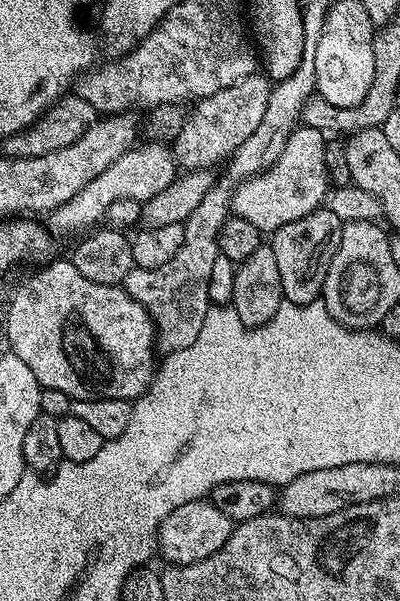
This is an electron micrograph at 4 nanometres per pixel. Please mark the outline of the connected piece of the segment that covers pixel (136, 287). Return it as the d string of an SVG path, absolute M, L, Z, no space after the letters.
M306 53L292 77L277 80L271 86L268 109L264 109L264 121L260 121L256 133L252 133L252 137L248 137L248 141L244 141L244 145L240 145L240 149L236 149L230 156L225 164L226 179L219 178L214 187L204 193L204 201L192 209L182 224L184 239L180 249L176 249L174 256L164 261L164 265L156 265L156 269L135 267L128 273L124 290L145 309L154 322L159 352L179 351L196 341L196 333L200 333L200 325L204 325L204 317L212 305L208 297L208 277L212 277L212 265L218 256L218 230L231 214L230 196L243 179L259 175L272 166L276 157L280 157L288 137L301 120L303 105L315 94L315 81L314 57Z

